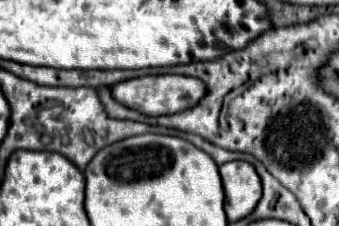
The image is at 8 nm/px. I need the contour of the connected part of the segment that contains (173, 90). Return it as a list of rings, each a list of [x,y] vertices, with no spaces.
[[[161,74],[161,76],[143,76],[133,78],[115,84],[113,96],[125,104],[127,108],[133,108],[137,112],[143,112],[145,116],[163,116],[163,114],[177,114],[183,110],[189,110],[189,106],[197,106],[199,100],[205,94],[203,82],[189,76],[175,76],[175,74]]]

